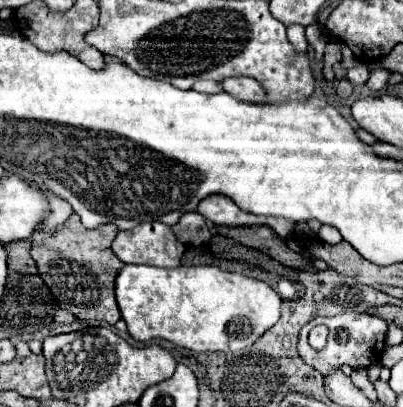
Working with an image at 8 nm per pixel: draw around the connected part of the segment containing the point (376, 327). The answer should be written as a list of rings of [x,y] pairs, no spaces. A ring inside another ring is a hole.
[[[343,312],[333,318],[313,318],[311,322],[307,322],[301,328],[297,350],[299,350],[299,356],[309,366],[317,368],[323,376],[329,376],[331,372],[339,370],[343,364],[347,364],[351,368],[369,368],[369,366],[381,362],[385,336],[387,336],[387,322],[385,320],[369,316],[369,314],[359,314],[359,312]],[[315,324],[325,324],[329,328],[327,344],[323,350],[313,350],[307,342],[307,334],[311,332],[311,328],[315,328]]]

